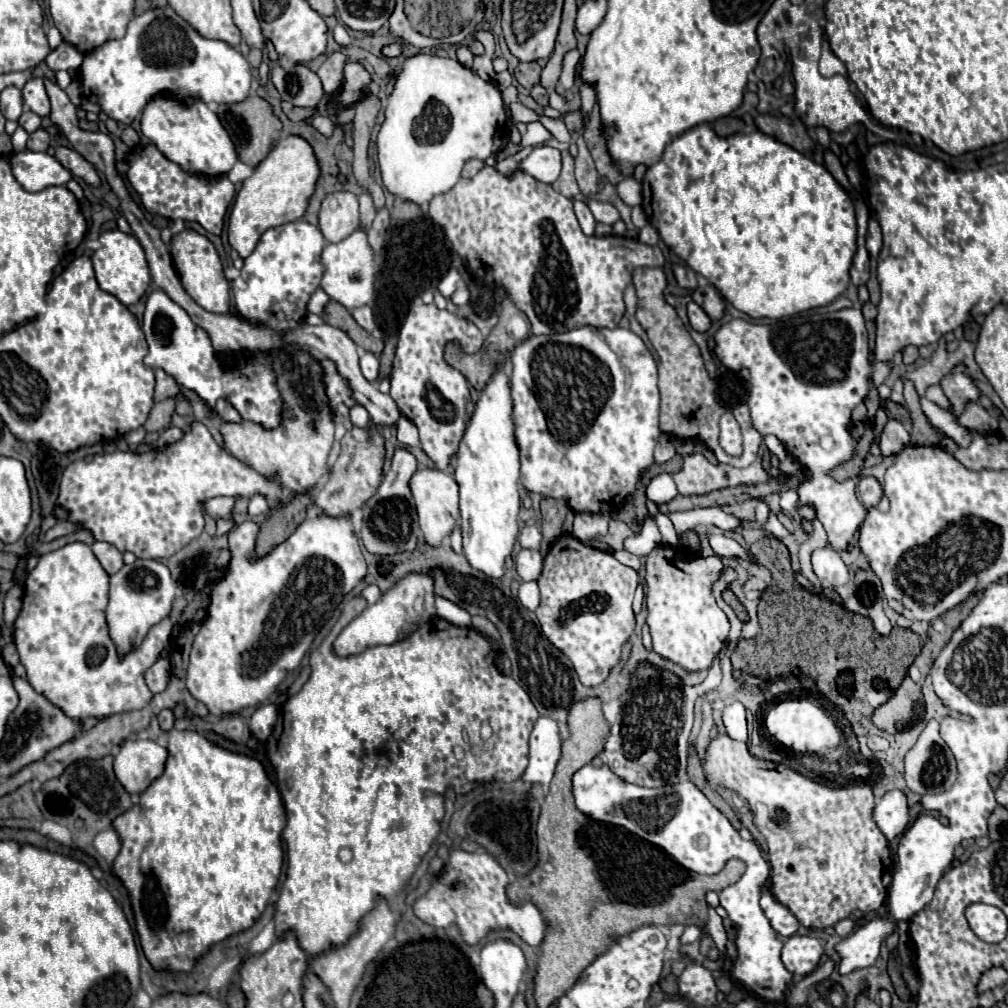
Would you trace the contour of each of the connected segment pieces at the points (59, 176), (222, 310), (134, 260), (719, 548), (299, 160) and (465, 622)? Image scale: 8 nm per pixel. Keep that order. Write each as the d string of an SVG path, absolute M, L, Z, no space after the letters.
M28 149L12 153L10 165L18 183L30 193L46 187L60 187L72 179L72 173L48 153L34 153Z
M184 229L182 233L172 237L172 261L174 261L174 269L178 271L180 283L186 289L186 293L206 311L210 313L220 313L220 315L228 315L232 313L232 297L230 297L230 285L222 273L222 263L220 257L214 249L214 245L200 233Z
M116 229L116 231L102 233L100 243L102 243L102 249L92 255L92 265L94 265L94 273L96 273L96 281L100 289L114 295L122 305L138 303L138 299L146 293L150 285L150 271L148 271L146 255L138 239L134 235L126 235Z
M708 535L708 543L714 549L714 553L720 557L742 557L742 559L752 561L748 551L742 549L734 539L730 539L726 535Z
M284 137L268 153L268 157L254 169L252 177L244 181L228 219L228 243L230 247L246 259L256 247L260 235L270 229L290 221L296 221L304 215L308 199L314 191L316 179L320 175L312 147L302 137Z
M442 597L436 599L436 611L438 611L440 619L446 619L448 623L452 623L456 627L470 627L472 625L470 615L464 609L460 609L458 605L454 605Z

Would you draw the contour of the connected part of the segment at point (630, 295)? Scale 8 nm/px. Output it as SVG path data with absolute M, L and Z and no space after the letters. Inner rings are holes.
M628 285L626 291L624 291L624 303L626 303L626 311L630 315L634 315L636 313L636 307L638 307L638 299L636 299L636 291L634 291L632 285Z

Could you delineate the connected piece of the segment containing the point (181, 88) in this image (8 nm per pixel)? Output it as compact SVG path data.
M164 7L134 17L122 39L106 41L86 53L80 83L88 101L98 103L108 117L130 125L142 107L164 89L184 101L198 97L204 103L240 103L250 93L252 69L238 49L200 37L182 17Z

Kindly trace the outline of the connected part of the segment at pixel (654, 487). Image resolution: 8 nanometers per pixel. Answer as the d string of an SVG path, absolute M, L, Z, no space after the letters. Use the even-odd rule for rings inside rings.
M668 473L656 475L656 477L648 483L648 487L646 487L646 497L648 497L650 501L654 501L656 505L668 503L668 501L674 499L676 495L678 495L676 483L674 483L672 475L668 475Z

